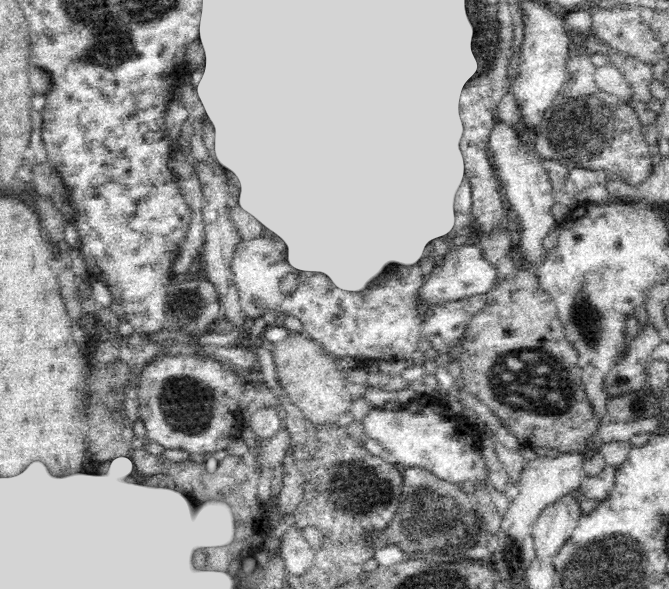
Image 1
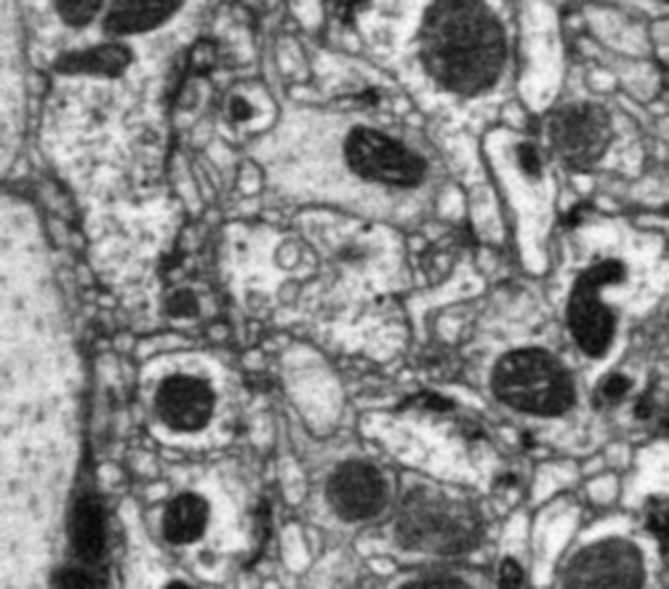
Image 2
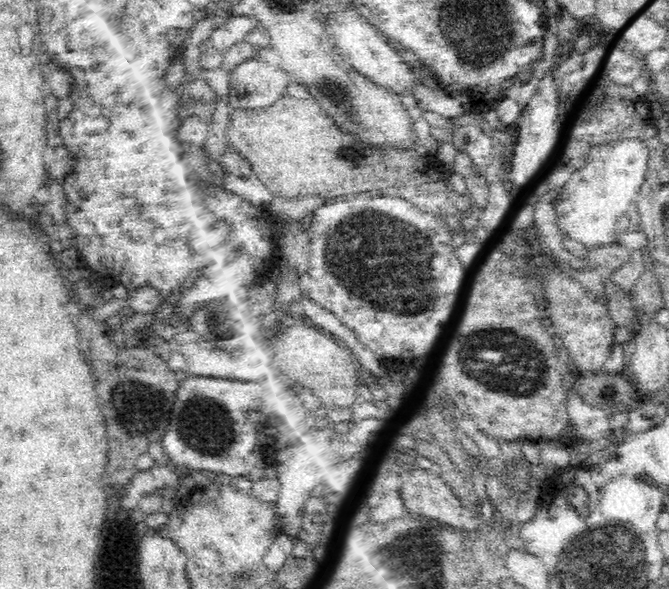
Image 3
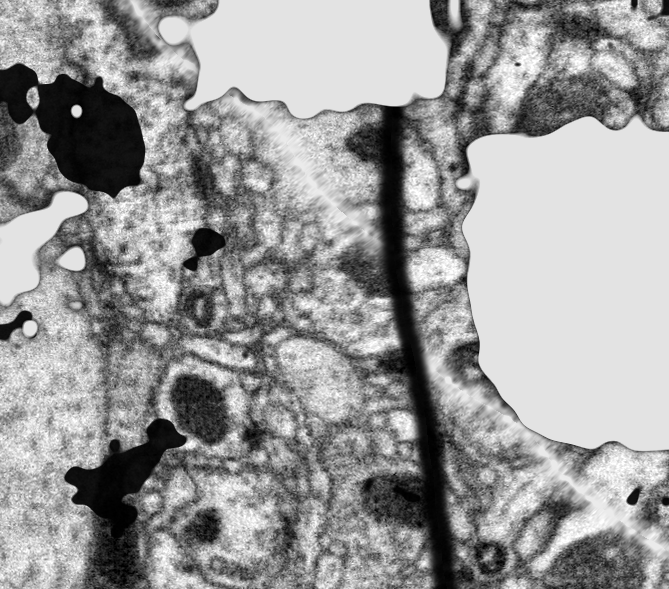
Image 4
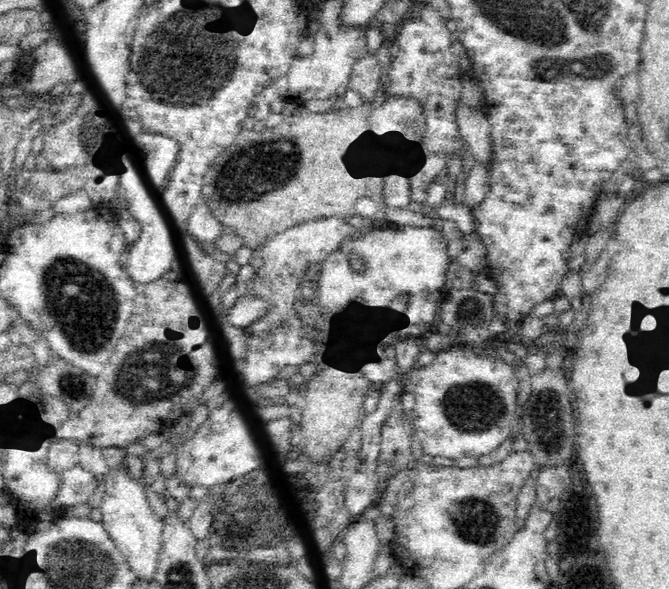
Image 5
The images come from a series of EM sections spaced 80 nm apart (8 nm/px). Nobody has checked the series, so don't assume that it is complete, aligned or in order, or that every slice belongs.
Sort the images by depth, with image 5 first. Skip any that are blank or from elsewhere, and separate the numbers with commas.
5, 2, 1, 4, 3

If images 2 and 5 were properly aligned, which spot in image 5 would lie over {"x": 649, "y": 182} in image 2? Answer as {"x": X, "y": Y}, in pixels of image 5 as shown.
{"x": 32, "y": 176}

